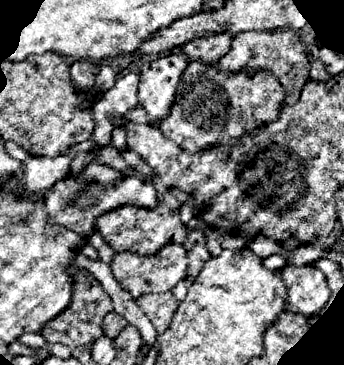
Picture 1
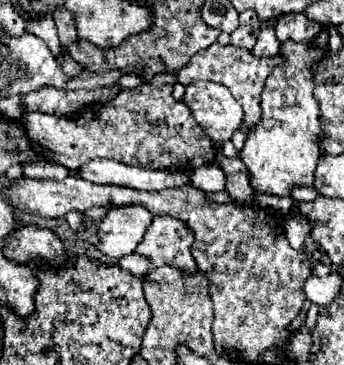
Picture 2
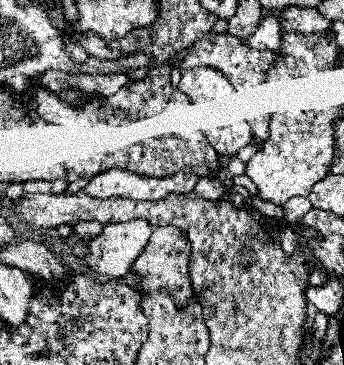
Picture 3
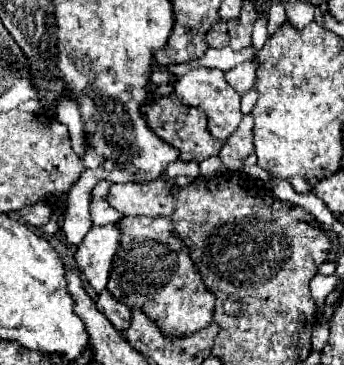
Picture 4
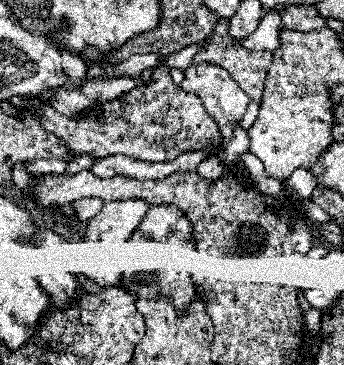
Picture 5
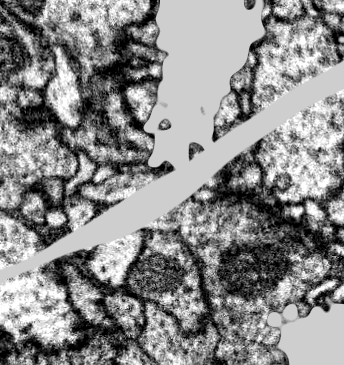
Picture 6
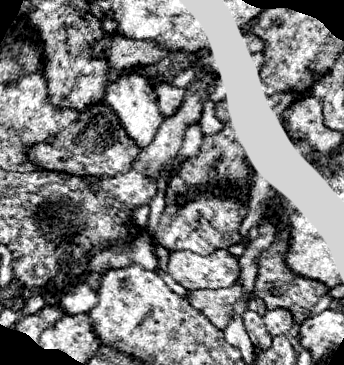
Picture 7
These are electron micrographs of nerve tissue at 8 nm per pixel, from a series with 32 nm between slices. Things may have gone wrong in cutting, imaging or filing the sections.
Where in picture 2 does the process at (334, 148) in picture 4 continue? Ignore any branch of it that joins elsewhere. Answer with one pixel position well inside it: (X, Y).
(283, 152)

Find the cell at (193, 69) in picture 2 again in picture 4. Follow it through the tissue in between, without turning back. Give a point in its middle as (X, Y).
(243, 78)

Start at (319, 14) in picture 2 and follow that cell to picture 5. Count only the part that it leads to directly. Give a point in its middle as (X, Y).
(343, 4)

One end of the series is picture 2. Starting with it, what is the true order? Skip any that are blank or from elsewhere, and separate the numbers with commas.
2, 3, 5, 7, 6, 1, 4

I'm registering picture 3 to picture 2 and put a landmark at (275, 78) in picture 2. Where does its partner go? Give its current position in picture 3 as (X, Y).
(279, 72)

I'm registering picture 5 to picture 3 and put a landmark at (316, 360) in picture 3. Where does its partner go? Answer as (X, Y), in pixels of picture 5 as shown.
(310, 358)

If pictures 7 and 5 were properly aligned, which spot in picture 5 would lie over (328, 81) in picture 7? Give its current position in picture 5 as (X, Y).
(23, 97)

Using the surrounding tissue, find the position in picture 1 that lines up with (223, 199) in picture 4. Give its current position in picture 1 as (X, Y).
(221, 202)

